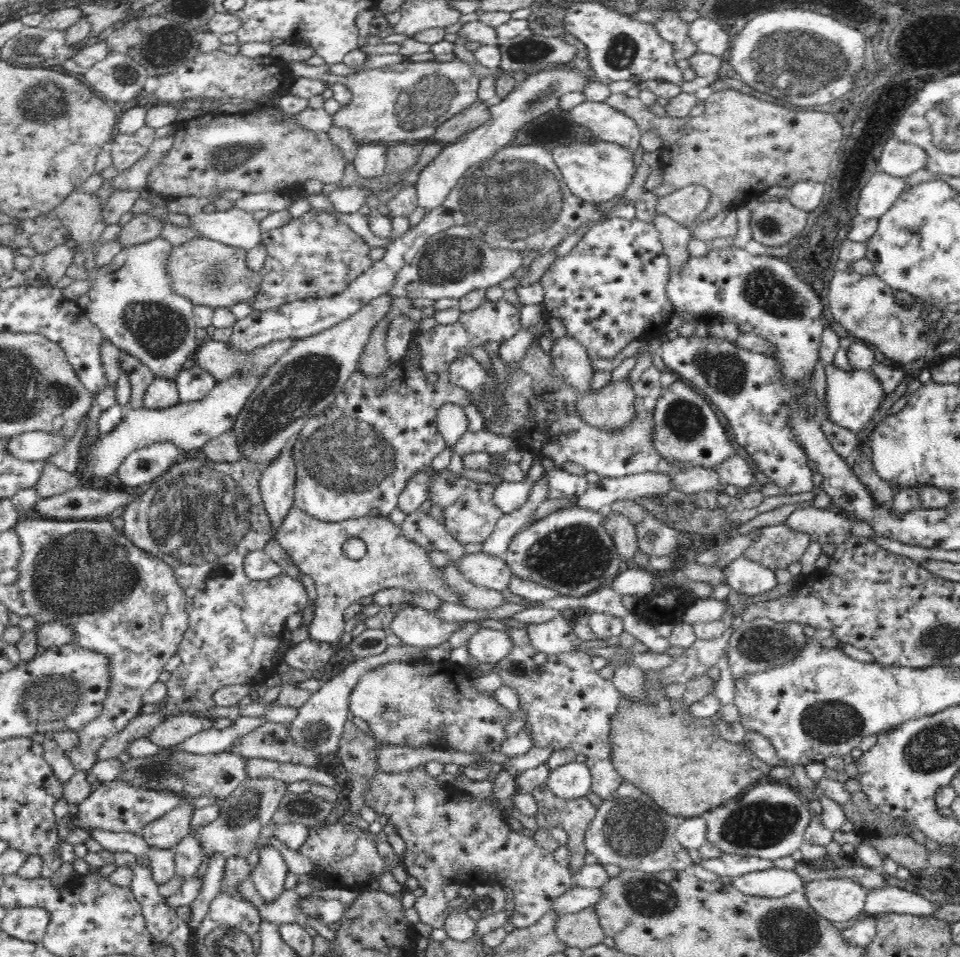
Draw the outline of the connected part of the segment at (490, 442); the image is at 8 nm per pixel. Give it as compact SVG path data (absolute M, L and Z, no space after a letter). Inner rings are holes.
M484 429L478 432L466 430L464 436L458 440L458 444L454 446L460 457L464 454L472 454L472 452L487 452L490 456L500 452L505 455L510 448L518 448L514 438Z

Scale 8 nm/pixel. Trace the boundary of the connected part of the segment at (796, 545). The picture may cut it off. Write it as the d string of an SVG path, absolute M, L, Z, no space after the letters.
M786 522L769 525L760 530L760 538L742 555L772 570L787 568L791 562L800 561L810 542L812 537L809 534L791 529Z

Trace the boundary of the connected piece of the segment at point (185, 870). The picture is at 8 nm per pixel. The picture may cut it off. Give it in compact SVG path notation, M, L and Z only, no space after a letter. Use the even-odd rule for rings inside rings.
M193 833L188 834L174 850L176 850L175 876L192 879L207 857L200 845L200 838L196 838Z

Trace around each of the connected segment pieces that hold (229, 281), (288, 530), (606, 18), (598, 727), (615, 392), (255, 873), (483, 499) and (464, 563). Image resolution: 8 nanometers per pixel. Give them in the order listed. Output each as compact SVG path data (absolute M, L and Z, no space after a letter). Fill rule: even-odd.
M206 238L174 247L167 265L173 290L195 306L229 309L239 307L250 298L253 299L263 284L263 276L246 267L246 256L244 249L225 246Z
M296 506L290 510L288 517L278 528L278 532L273 536L274 540L280 543L280 546L286 549L288 555L292 557L293 562L299 570L308 574L315 582L317 592L316 609L313 621L309 625L309 636L322 642L340 641L340 636L344 632L344 610L352 604L362 600L364 596L375 595L386 588L401 588L406 591L408 597L411 597L416 591L428 591L437 594L443 602L452 602L460 604L460 595L438 575L440 567L430 563L428 557L429 550L426 547L408 539L402 532L401 525L394 525L388 517L384 516L366 516L364 518L352 518L342 522L324 522L309 516L304 511L296 509ZM350 538L360 538L366 544L366 554L358 560L353 560L344 554L342 546Z
M580 2L576 6L568 6L564 26L568 33L586 45L591 69L602 84L630 80L639 85L656 80L658 83L672 82L680 86L684 82L683 70L676 65L674 45L662 40L652 23L634 21L629 15L618 14L596 2Z
M508 627L506 634L512 639L513 647L494 671L501 676L504 686L514 688L520 700L520 708L526 713L524 731L530 733L534 746L552 751L574 750L586 756L585 764L590 769L591 792L604 801L614 794L623 778L614 769L612 762L612 716L624 695L612 680L598 675L591 665L591 656L583 651L568 651L546 654L536 650L530 642L526 629Z
M630 380L609 383L599 391L590 392L577 400L578 414L590 425L606 432L618 432L630 426L635 416L636 394Z
M270 845L260 852L260 862L252 871L250 878L264 902L274 902L291 883L288 866L282 854Z
M432 469L430 473L432 473L432 480L430 480L428 499L433 505L442 507L442 520L449 534L464 545L469 542L483 543L494 532L497 520L504 514L494 505L493 494L497 486L489 483L476 483L448 469L440 471Z
M482 551L462 556L457 569L468 582L499 591L508 588L513 575L505 559Z

